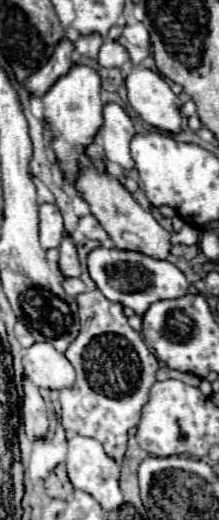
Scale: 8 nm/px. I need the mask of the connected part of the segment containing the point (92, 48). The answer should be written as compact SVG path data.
M91 32L91 34L87 34L87 36L79 36L79 40L75 42L75 50L77 50L79 54L83 54L83 56L97 58L97 52L99 52L101 44L103 44L101 34Z

